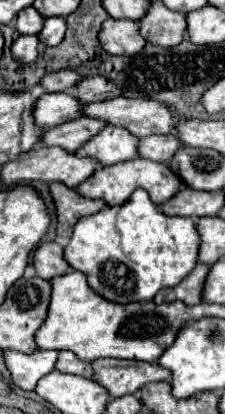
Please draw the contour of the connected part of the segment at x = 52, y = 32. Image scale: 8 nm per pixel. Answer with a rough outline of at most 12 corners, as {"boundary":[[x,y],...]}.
{"boundary":[[47,17],[37,37],[45,45],[59,45],[65,35],[63,17]]}

